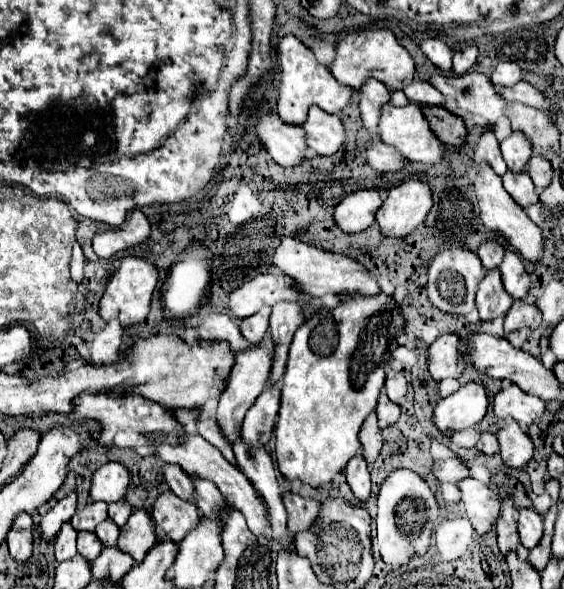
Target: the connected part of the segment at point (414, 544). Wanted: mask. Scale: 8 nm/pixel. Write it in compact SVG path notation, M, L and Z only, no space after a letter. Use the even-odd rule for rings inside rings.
M393 471L381 485L377 497L377 541L381 559L393 567L407 565L413 555L425 555L433 527L439 517L439 505L429 485L413 471Z

